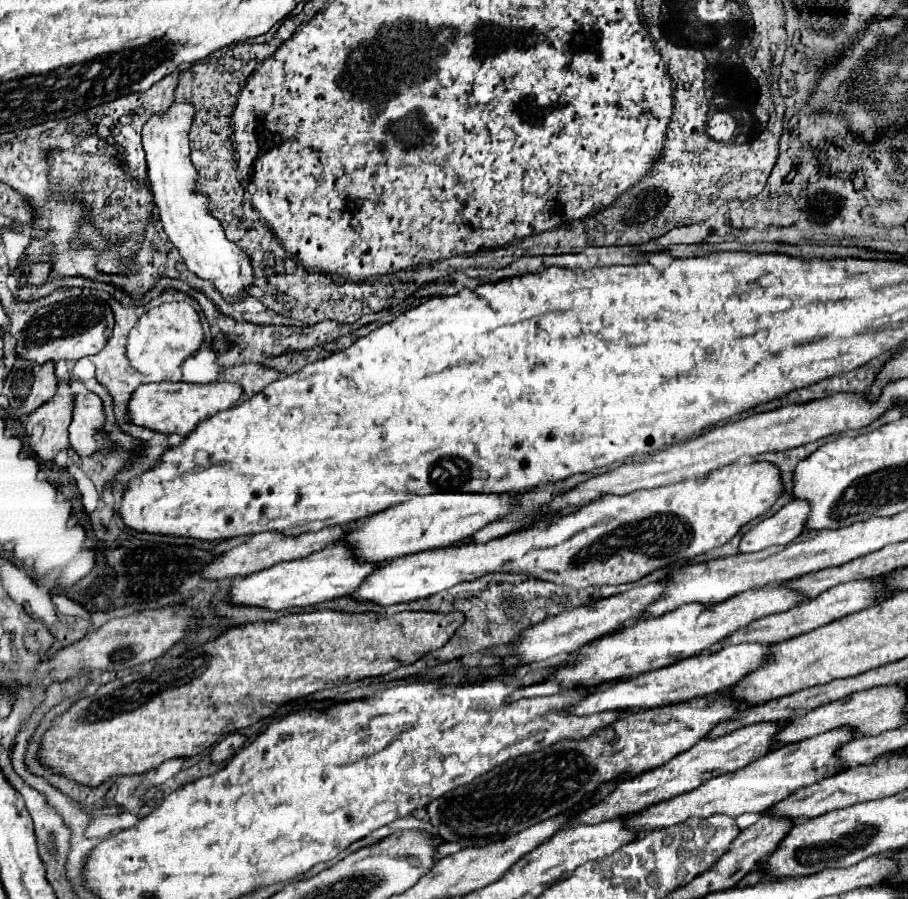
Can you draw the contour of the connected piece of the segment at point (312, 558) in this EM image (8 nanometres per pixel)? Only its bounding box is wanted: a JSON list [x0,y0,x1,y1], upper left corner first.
[229,542,375,612]

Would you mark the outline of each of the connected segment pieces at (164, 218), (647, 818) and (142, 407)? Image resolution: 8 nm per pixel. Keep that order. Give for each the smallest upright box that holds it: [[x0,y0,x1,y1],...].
[[143,102,253,302],[627,730,853,832],[127,382,241,434]]

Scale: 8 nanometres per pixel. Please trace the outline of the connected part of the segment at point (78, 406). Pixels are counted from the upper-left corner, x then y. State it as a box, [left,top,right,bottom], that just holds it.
[69,392,109,456]

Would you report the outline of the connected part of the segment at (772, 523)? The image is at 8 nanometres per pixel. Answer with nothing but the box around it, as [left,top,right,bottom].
[739,500,809,554]

